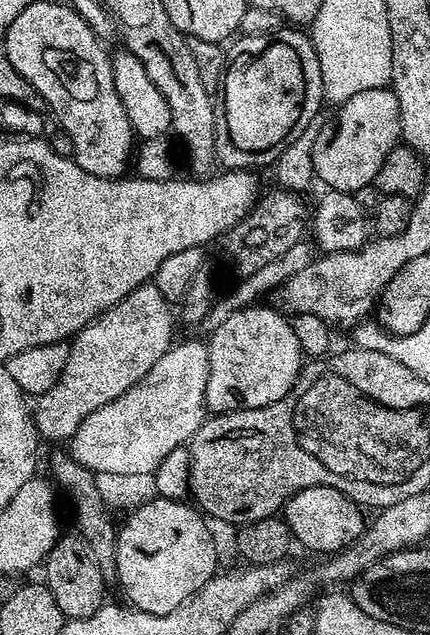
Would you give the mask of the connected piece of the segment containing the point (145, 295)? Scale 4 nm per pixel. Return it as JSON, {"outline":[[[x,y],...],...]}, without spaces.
{"outline":[[[136,286],[126,298],[78,330],[71,339],[65,371],[51,388],[39,395],[37,407],[32,407],[33,424],[38,435],[57,442],[53,444],[64,443],[72,438],[79,424],[83,424],[95,408],[111,404],[111,400],[123,396],[127,388],[139,384],[139,380],[155,368],[155,360],[166,354],[174,343],[175,314],[169,310],[172,310],[171,303],[161,295],[157,286]]]}

